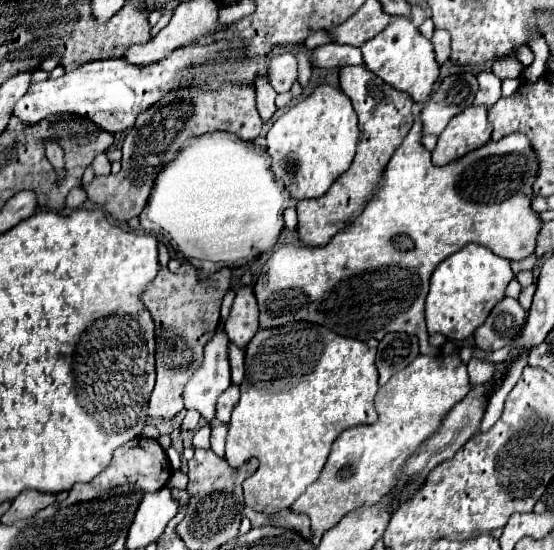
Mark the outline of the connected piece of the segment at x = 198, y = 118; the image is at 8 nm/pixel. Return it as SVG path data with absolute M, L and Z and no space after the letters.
M232 82L222 84L218 90L178 88L162 96L154 106L138 114L134 126L126 134L122 146L122 170L116 176L94 176L94 180L84 186L88 200L104 206L106 212L120 222L140 216L158 172L178 156L182 144L194 136L216 130L238 134L246 142L260 134L262 118L256 110L254 86Z

